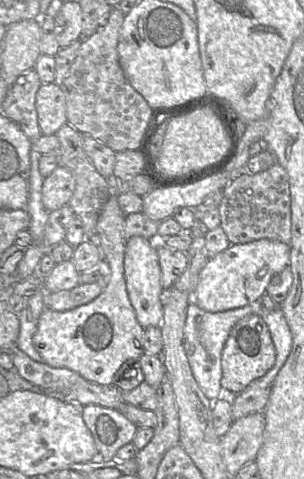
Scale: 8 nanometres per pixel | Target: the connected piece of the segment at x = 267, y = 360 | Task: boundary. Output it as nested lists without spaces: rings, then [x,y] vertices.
[[[256,314],[243,317],[232,327],[222,350],[221,388],[239,394],[253,380],[265,375],[273,367],[275,360],[275,347],[263,319]]]

